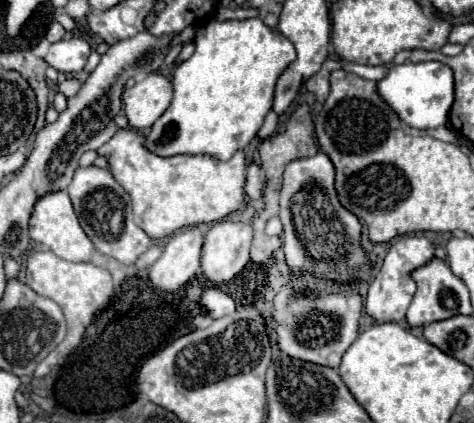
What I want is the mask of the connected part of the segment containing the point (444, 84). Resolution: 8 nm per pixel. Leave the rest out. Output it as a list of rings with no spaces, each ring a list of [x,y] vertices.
[[[404,62],[390,66],[388,74],[376,86],[380,98],[412,128],[428,130],[448,124],[448,110],[454,100],[454,76],[442,62]]]

